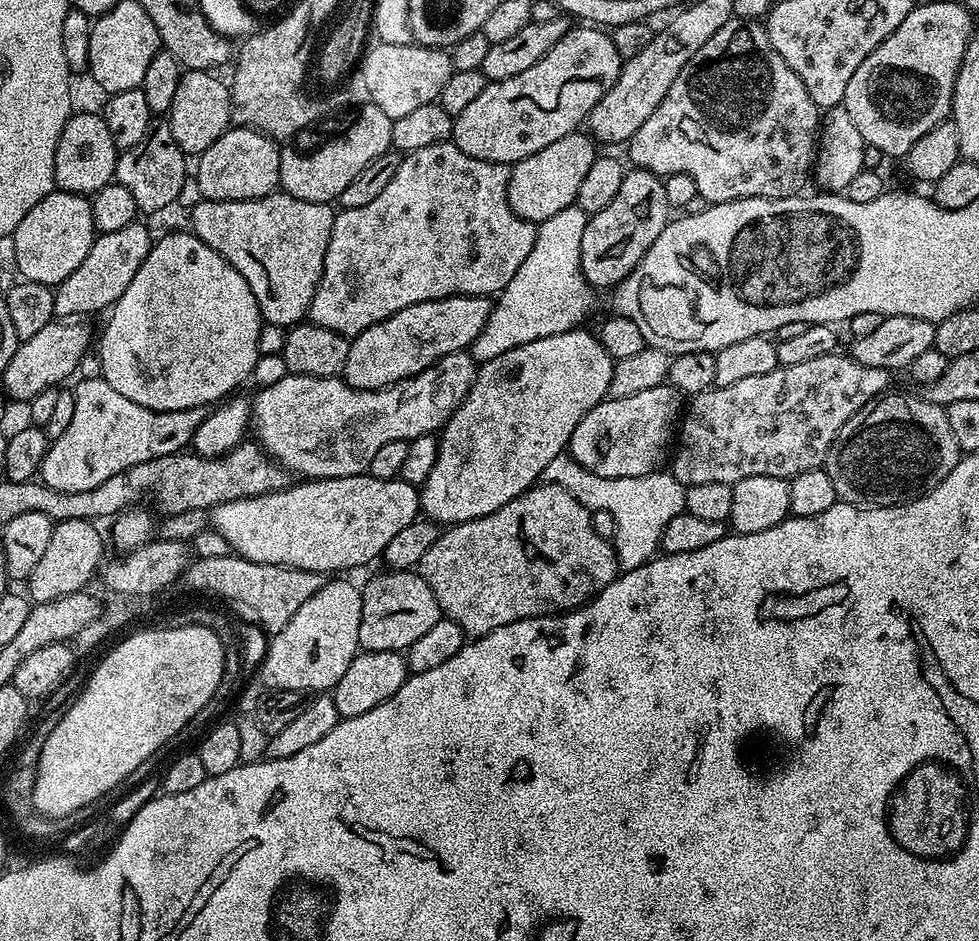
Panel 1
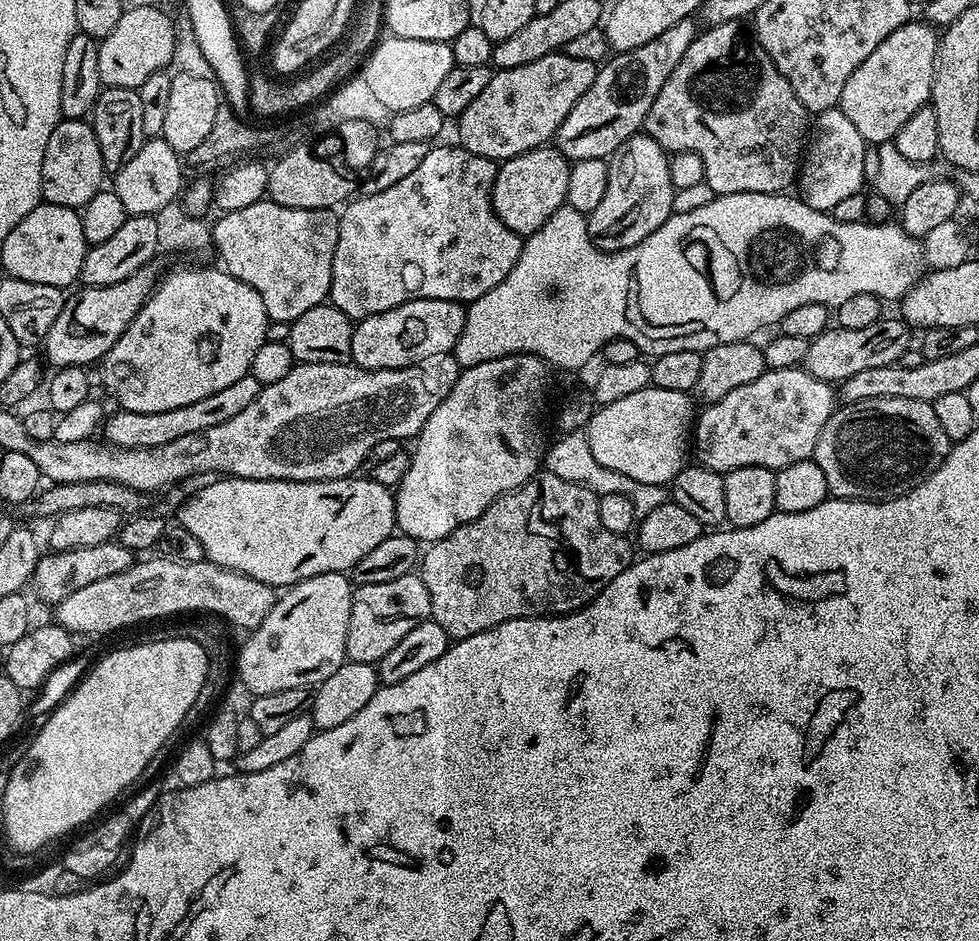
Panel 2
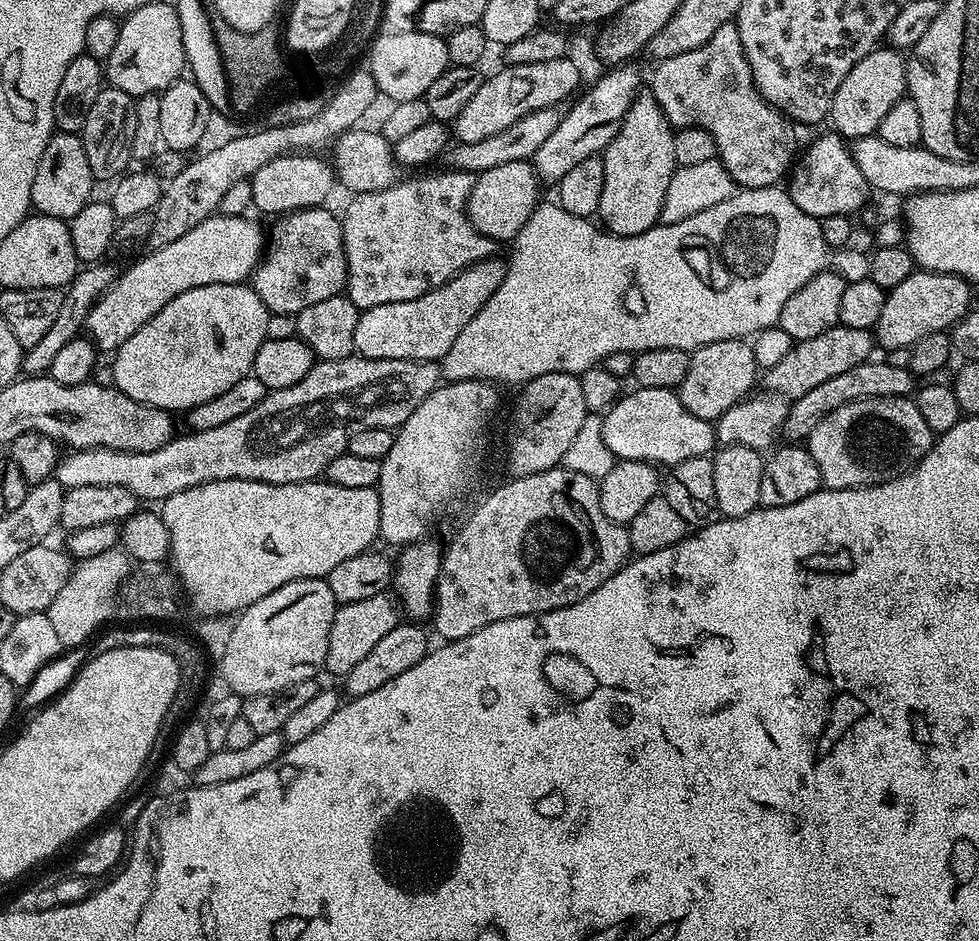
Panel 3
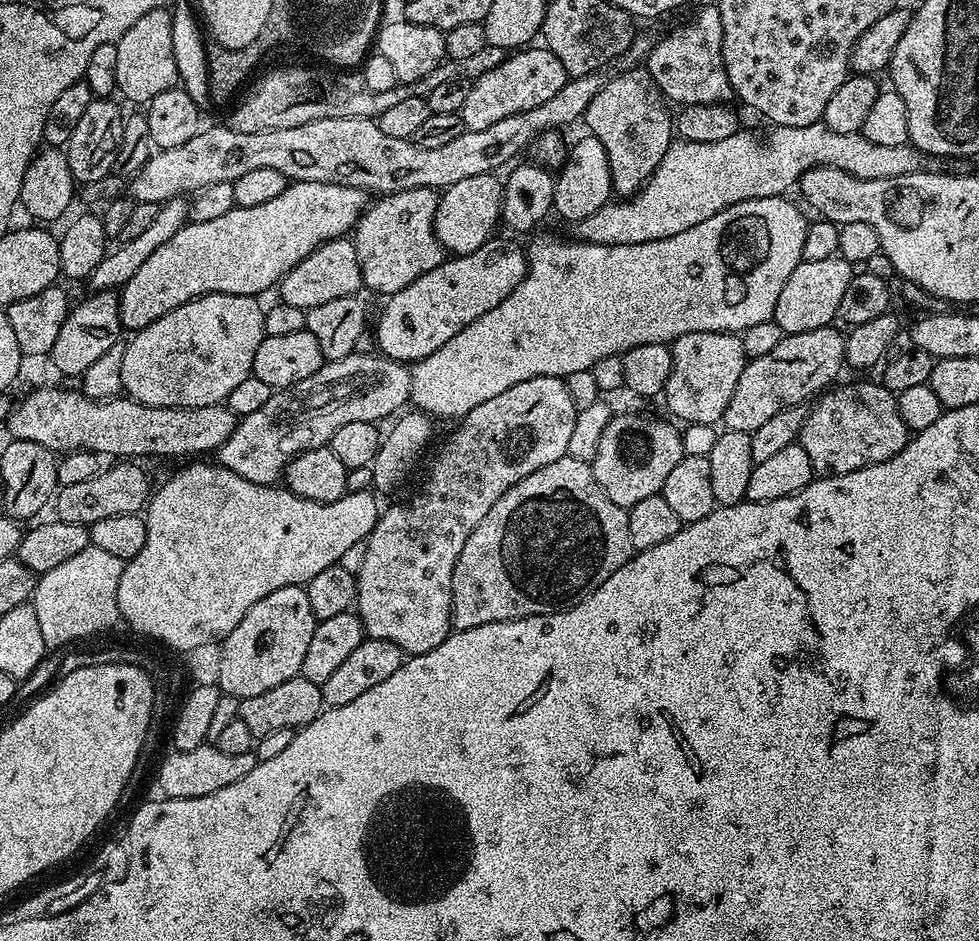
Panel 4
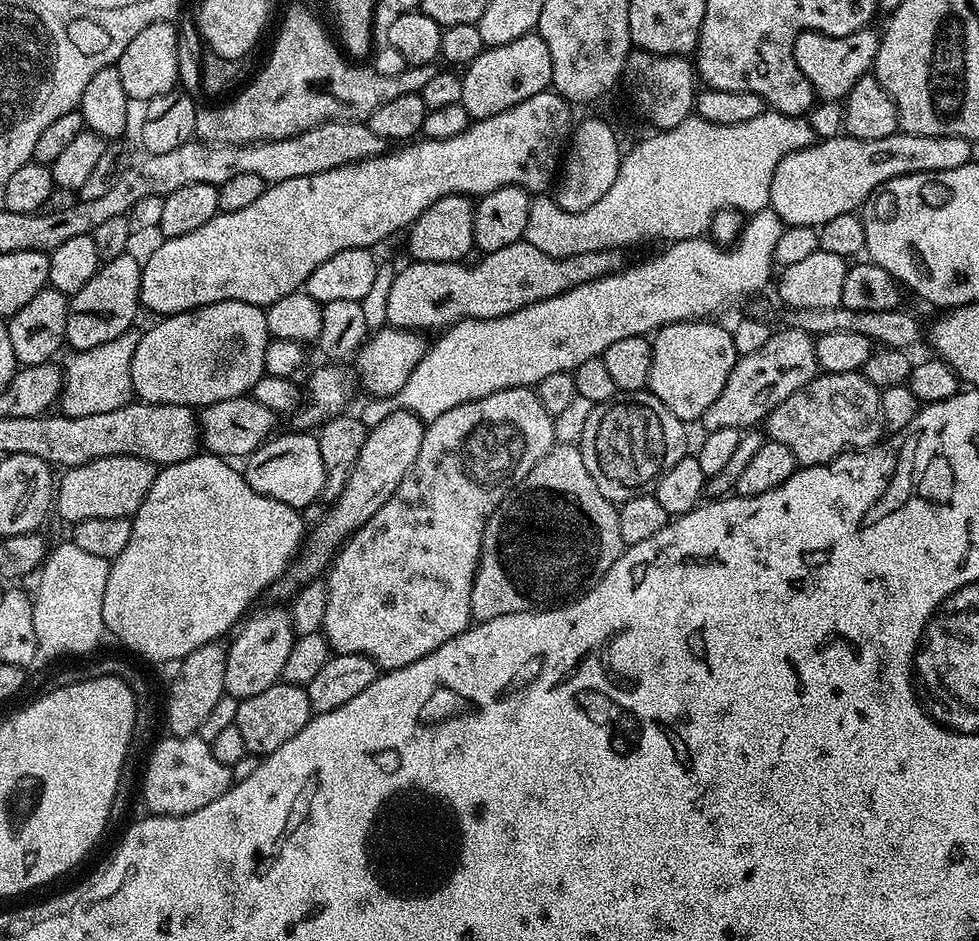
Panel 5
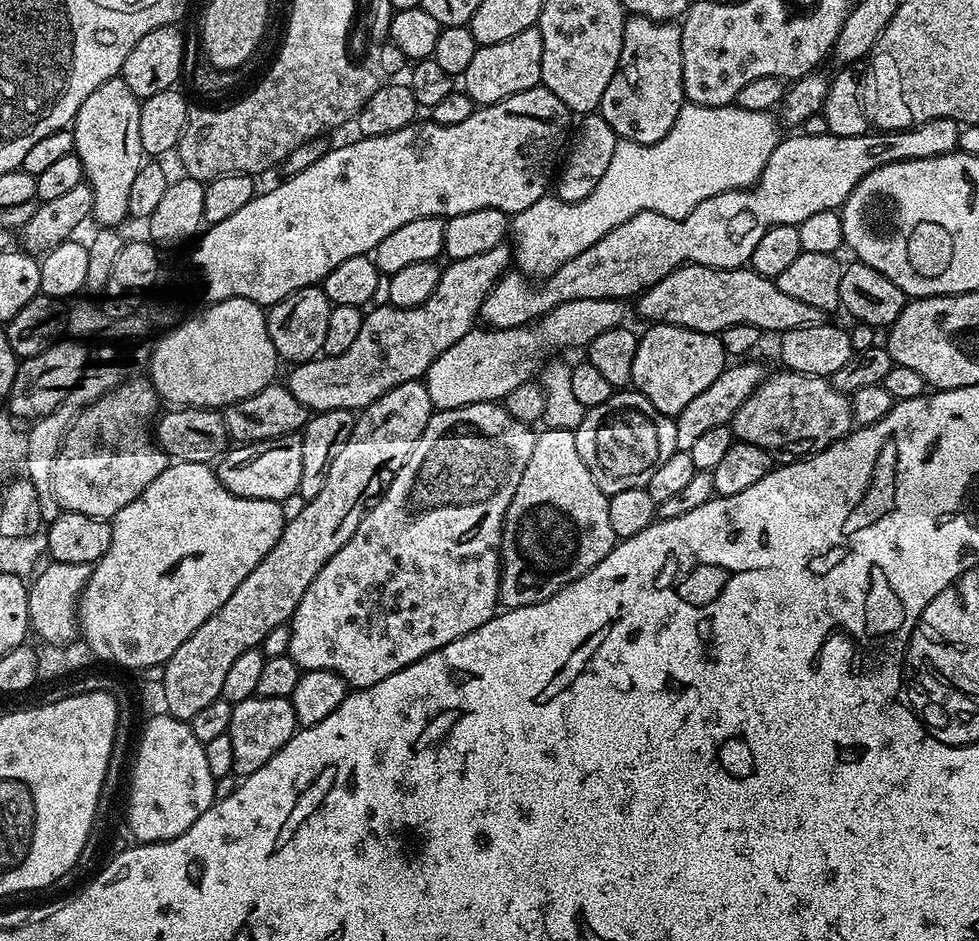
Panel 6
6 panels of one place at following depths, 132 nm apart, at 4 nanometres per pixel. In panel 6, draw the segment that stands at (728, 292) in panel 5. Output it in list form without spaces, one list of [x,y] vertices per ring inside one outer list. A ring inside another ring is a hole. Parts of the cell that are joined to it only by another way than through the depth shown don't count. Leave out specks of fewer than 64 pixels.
[[[582,298],[562,302],[553,312],[522,328],[485,327],[484,332],[468,332],[428,367],[426,383],[433,405],[437,409],[461,408],[503,401],[514,386],[522,386],[537,375],[546,358],[556,354],[551,352],[559,348],[583,349],[598,334],[621,327],[625,323],[624,307],[619,300]]]

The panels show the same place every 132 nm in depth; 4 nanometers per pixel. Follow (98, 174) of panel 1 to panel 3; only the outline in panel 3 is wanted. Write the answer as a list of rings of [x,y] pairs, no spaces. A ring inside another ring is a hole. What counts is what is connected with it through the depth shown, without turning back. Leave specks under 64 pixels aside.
[[[57,131],[50,138],[46,150],[42,150],[42,162],[38,162],[38,170],[34,170],[32,208],[41,216],[70,222],[74,214],[88,204],[93,181],[90,162],[86,159],[86,146],[80,141],[79,135]]]

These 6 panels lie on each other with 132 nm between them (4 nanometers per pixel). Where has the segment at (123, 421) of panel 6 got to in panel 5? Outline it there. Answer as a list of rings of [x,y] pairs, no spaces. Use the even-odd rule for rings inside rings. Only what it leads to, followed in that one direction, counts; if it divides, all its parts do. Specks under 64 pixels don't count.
[[[100,456],[77,468],[67,469],[61,480],[59,477],[58,491],[54,496],[55,511],[57,513],[60,511],[61,518],[72,520],[71,522],[79,522],[86,518],[122,518],[123,516],[131,518],[136,515],[138,506],[142,506],[157,471],[157,465],[143,460],[141,456]]]

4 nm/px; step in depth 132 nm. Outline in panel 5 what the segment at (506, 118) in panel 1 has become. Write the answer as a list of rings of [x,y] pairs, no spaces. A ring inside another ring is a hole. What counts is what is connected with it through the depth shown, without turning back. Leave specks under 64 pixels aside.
[[[527,32],[522,38],[514,38],[514,42],[493,48],[485,47],[478,58],[474,58],[474,62],[463,69],[460,81],[462,98],[459,104],[473,121],[485,120],[494,114],[502,114],[502,110],[510,110],[510,106],[518,106],[518,102],[526,102],[526,98],[534,98],[534,94],[549,91],[552,82],[550,50],[546,50],[546,42],[536,32]]]

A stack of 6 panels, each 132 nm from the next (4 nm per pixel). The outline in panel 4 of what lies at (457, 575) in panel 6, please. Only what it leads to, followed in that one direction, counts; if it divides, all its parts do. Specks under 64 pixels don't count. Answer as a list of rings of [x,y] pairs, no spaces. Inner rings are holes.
[[[539,376],[530,378],[526,382],[518,382],[518,386],[510,386],[510,390],[502,390],[502,394],[497,394],[495,398],[490,398],[486,402],[474,406],[474,410],[459,417],[457,424],[460,425],[449,434],[448,441],[441,446],[440,453],[432,460],[432,469],[429,470],[428,477],[424,480],[424,489],[414,493],[405,504],[392,504],[389,508],[385,507],[381,511],[380,517],[376,519],[374,530],[368,535],[366,547],[363,549],[363,551],[365,550],[364,557],[360,560],[360,568],[355,569],[356,602],[354,611],[359,616],[365,633],[371,639],[394,642],[394,646],[401,648],[408,656],[421,656],[434,650],[434,646],[438,646],[450,635],[453,631],[452,575],[454,566],[458,562],[458,554],[462,554],[462,546],[466,546],[466,538],[470,538],[474,526],[478,526],[478,522],[482,522],[482,518],[486,518],[486,514],[490,514],[490,506],[494,506],[494,502],[498,502],[498,498],[502,498],[502,494],[506,494],[506,490],[510,490],[510,486],[522,482],[522,478],[526,478],[526,474],[534,474],[534,470],[538,470],[542,466],[550,466],[550,462],[558,462],[558,458],[568,455],[570,430],[574,430],[577,411],[561,377]]]

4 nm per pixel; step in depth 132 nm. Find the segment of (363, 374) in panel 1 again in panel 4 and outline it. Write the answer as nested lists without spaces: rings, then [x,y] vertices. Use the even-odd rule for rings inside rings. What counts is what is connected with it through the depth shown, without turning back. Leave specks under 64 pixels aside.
[[[489,238],[470,254],[445,258],[434,270],[387,297],[376,320],[376,344],[380,347],[377,349],[392,360],[418,361],[434,354],[438,346],[446,346],[458,330],[494,310],[528,272],[525,249],[512,240],[496,239]]]

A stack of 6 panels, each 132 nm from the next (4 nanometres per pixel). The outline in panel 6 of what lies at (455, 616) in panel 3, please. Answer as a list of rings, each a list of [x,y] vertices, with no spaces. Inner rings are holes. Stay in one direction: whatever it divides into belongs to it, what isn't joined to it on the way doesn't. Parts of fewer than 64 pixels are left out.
[[[545,427],[537,435],[530,462],[522,470],[522,482],[514,490],[514,498],[504,515],[504,533],[500,535],[500,604],[505,609],[534,606],[546,602],[560,588],[582,578],[618,543],[610,526],[608,495],[590,478],[582,454],[578,454],[578,442],[573,430]]]

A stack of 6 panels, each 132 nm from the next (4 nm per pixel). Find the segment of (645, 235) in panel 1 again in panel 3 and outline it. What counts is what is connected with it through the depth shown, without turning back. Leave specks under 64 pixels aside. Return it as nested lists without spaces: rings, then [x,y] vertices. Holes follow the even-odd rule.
[[[651,91],[637,93],[618,134],[602,154],[605,181],[597,215],[603,227],[613,235],[633,236],[656,226],[666,187],[678,167],[674,158],[675,133]]]

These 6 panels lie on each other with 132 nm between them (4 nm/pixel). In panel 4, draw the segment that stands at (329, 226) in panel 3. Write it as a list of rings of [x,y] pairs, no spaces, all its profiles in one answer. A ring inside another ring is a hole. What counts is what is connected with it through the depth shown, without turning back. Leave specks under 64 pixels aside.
[[[341,238],[327,240],[320,244],[298,266],[294,266],[283,276],[278,285],[279,299],[290,306],[298,306],[305,310],[314,306],[323,306],[334,298],[346,298],[357,295],[361,291],[364,279],[355,243],[351,239]]]

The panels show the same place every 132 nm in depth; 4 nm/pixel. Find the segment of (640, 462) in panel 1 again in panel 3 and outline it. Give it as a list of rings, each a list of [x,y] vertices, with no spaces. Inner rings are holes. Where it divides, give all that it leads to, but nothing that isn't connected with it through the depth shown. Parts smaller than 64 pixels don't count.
[[[637,387],[635,391],[629,396],[628,393],[621,395],[603,413],[606,446],[617,461],[641,460],[647,464],[671,466],[686,462],[686,458],[708,456],[717,447],[713,421],[690,414],[673,389]]]

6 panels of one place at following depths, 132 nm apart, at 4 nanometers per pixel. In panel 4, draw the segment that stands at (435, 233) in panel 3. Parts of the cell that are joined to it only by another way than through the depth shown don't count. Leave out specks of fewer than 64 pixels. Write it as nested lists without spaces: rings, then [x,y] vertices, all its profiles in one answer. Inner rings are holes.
[[[415,188],[405,192],[389,192],[381,195],[377,202],[369,203],[366,211],[354,229],[356,253],[364,279],[363,287],[372,292],[381,292],[381,297],[393,296],[398,290],[410,286],[414,278],[422,278],[429,270],[434,270],[446,258],[444,248],[434,234],[434,214],[440,201],[437,189]]]

